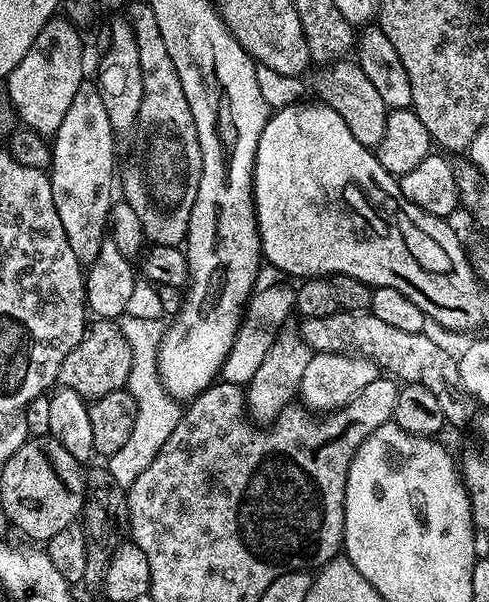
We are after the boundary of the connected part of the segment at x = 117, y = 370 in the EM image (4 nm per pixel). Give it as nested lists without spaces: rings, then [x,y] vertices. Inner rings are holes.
[[[96,319],[85,326],[82,341],[66,353],[66,361],[60,366],[59,386],[74,389],[74,393],[89,401],[114,393],[127,384],[131,360],[130,345],[119,326],[111,319]]]

